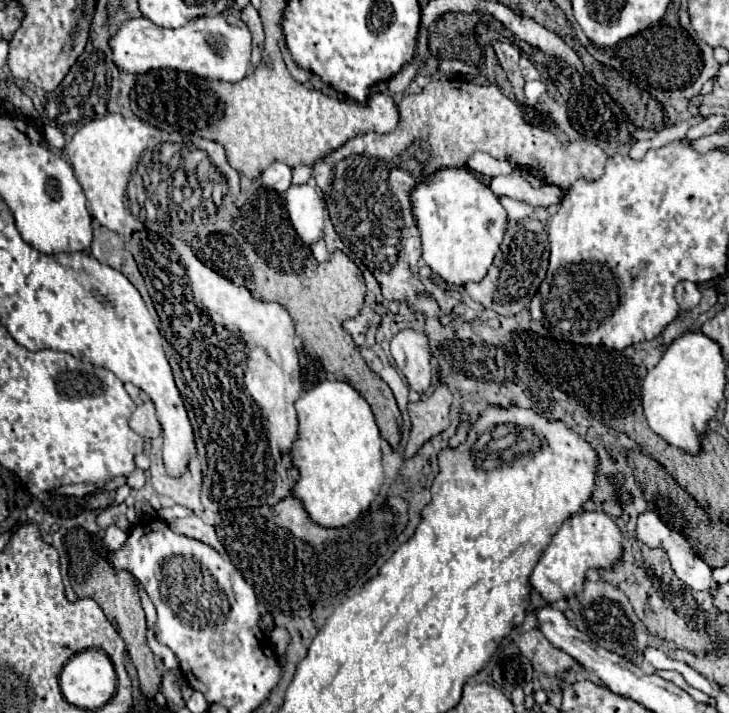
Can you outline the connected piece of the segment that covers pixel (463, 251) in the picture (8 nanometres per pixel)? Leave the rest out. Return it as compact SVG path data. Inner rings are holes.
M441 168L431 178L413 188L411 204L423 242L425 264L449 284L465 286L467 282L481 282L487 276L487 270L493 264L493 258L499 252L499 244L507 232L507 210L495 192L467 168Z

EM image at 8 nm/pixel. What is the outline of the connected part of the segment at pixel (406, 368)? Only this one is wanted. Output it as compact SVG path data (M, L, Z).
M403 330L391 340L391 354L409 386L419 394L425 394L431 386L431 354L427 348L427 336L415 330Z

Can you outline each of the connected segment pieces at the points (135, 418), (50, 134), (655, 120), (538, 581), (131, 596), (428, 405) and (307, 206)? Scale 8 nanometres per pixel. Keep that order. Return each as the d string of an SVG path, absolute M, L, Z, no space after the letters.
M141 402L137 406L137 410L131 414L129 418L129 426L139 434L143 436L145 440L153 440L161 434L161 424L157 420L157 412L155 412L155 406L153 402Z
M43 126L41 132L43 132L43 138L47 140L49 146L53 146L57 150L61 150L65 146L65 138L63 138L63 132L59 128L55 128L55 126Z
M651 100L649 102L649 110L647 110L647 128L651 128L651 124L655 126L655 128L661 128L663 126L663 118L665 118L665 114L663 114L663 108L657 104L657 100Z
M579 512L569 516L557 534L553 534L549 546L535 564L529 584L537 590L545 602L555 604L561 598L569 598L581 590L585 572L589 568L605 568L621 560L621 530L603 512Z
M77 556L77 564L69 564L69 580L79 598L93 598L105 616L111 620L111 624L117 628L121 638L127 644L127 652L131 656L131 662L135 664L139 672L141 692L145 696L155 696L159 690L164 667L162 661L151 652L147 646L147 624L145 624L145 612L139 602L137 588L133 584L133 576L125 570L115 570L113 564L103 556Z
M443 382L437 386L433 396L409 404L411 436L403 454L405 460L409 460L427 440L431 440L433 436L441 434L451 426L449 408L451 408L451 392Z
M293 184L285 192L285 202L289 220L305 244L311 244L323 236L325 200L317 188L309 184Z

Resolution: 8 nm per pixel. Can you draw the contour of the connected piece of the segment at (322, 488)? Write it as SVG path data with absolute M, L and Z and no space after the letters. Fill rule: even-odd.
M325 380L301 394L295 410L299 416L299 438L291 458L301 472L301 480L293 492L317 524L343 528L369 508L383 484L381 434L373 412L351 384L339 380Z

